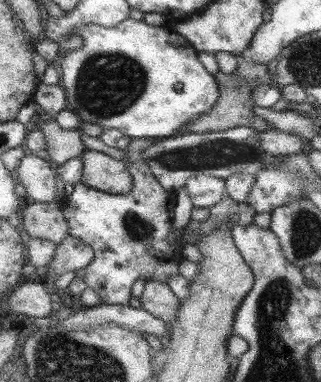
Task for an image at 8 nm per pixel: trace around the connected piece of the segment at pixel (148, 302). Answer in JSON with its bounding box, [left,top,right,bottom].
[139,280,180,323]

